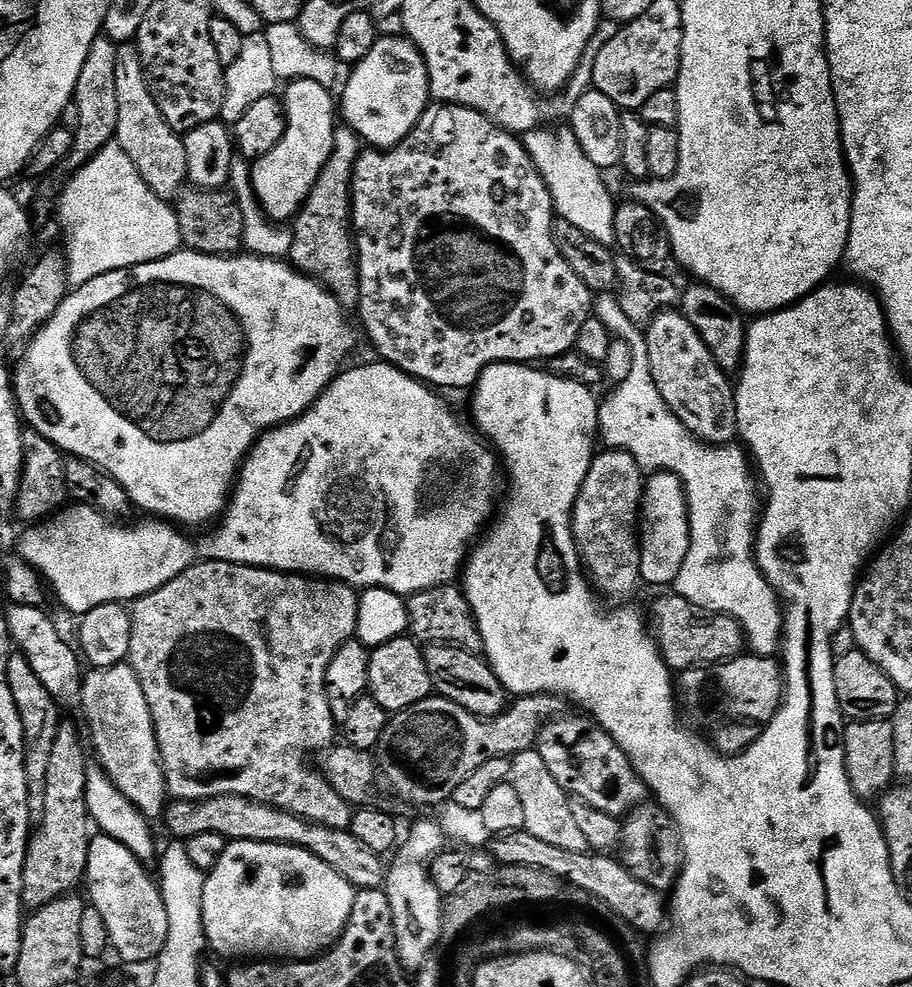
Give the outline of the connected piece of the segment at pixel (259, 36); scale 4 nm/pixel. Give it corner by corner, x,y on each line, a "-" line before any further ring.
292,24
281,25
280,32
284,36
284,48
290,52
290,68
280,68
275,72
272,60
272,48
265,33
259,32
254,35
245,36
242,44
242,51
238,54
235,62
225,67
224,76
224,98
220,111
221,121
230,126
234,126
238,119
242,118
246,110
258,102
259,98
273,95
276,86
276,74
284,80
291,82
294,80
308,80
318,82
324,88
331,89
338,72
337,61
333,55
320,51
308,44
301,35
299,29

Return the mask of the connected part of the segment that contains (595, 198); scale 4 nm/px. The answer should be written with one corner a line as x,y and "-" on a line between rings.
541,126
533,132
523,133
522,143
550,190
555,215
570,222
570,226
578,226
581,234
594,242
615,245
614,218
618,204
612,201
612,192
604,181
605,173
594,166
586,154
582,154
582,146
578,146
578,138
572,133
571,127
552,127
556,128

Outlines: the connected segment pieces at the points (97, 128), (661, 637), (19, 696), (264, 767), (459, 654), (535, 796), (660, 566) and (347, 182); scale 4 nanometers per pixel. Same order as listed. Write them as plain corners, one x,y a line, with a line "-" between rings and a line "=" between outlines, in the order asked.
101,34
90,46
82,74
78,74
78,86
74,103
78,106
78,126
74,130
74,146
64,159
62,168
68,174
79,171
90,162
108,143
115,141
118,130
118,81
114,78
117,69
117,45
=
675,594
662,597
653,606
650,628
660,645
660,655
673,670
720,664
723,660
732,660
741,655
746,648
744,629
734,618
698,614
693,604
=
13,654
8,663
8,681
10,694
18,702
18,714
22,716
24,731
24,761
26,762
26,782
28,783
28,801
33,817
39,818
44,812
44,795
46,794
46,769
50,766
50,754
54,747
54,738
62,723
62,712
50,690
38,680
29,662
21,654
=
200,560
191,564
178,578
166,582
156,592
141,596
131,605
132,633
130,634
130,654
127,663
132,665
138,682
146,694
146,702
152,711
152,721
156,727
156,741
160,747
160,758
164,766
164,780
168,783
168,795
172,800
209,800
215,796
241,796
247,800
257,800
269,804
283,812
294,814
303,820
321,824
327,828
347,832
352,826
353,805
347,804
330,786
327,778
319,772
308,772
308,755
323,753
333,747
338,736
336,719
330,714
330,702
326,698
326,666
330,658
347,640
357,635
358,618
357,589
338,580
313,578
303,574
276,572
272,568
255,568
249,564
235,564
225,560
=
434,644
425,651
424,658
435,695
444,696
483,720
501,716
504,709
509,707
509,693
505,692
502,682
483,655
461,648
449,648
446,644
=
535,750
520,752
517,756
511,757
511,762
510,783
514,786
514,790
518,790
518,798
526,814
524,828
530,834
534,834
534,838
542,838
542,842
550,842
550,846
558,846
562,850
571,852
589,851
582,829
574,823
573,801
568,793
562,790
562,786
554,782
554,774
546,770
546,762
542,762
539,752
=
654,472
645,479
644,496
640,500
640,578
647,584
675,585
678,570
682,570
682,562
686,562
686,550
690,550
690,518
688,503
682,482
669,472
=
337,127
330,158
326,158
326,166
322,166
318,182
314,182
306,202
294,217
287,255
297,272
320,281
341,306
356,306
360,302
356,242
352,235
352,175
361,151
360,135
353,128

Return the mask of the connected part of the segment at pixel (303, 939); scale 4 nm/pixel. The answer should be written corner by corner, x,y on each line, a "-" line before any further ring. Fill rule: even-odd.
233,840
228,849
222,854
218,866
214,866
207,873
204,881
204,893
202,894
202,914
204,915
204,938
209,949
212,948
220,956
240,956
236,958
271,958
276,962
295,962
298,960
314,960
317,956
324,955
336,941
344,935
344,928
348,925
348,919
354,906
354,898
357,889
353,888
338,870
334,870
322,858
310,854
304,848
295,848
293,844
267,844
266,842
246,842
245,840

